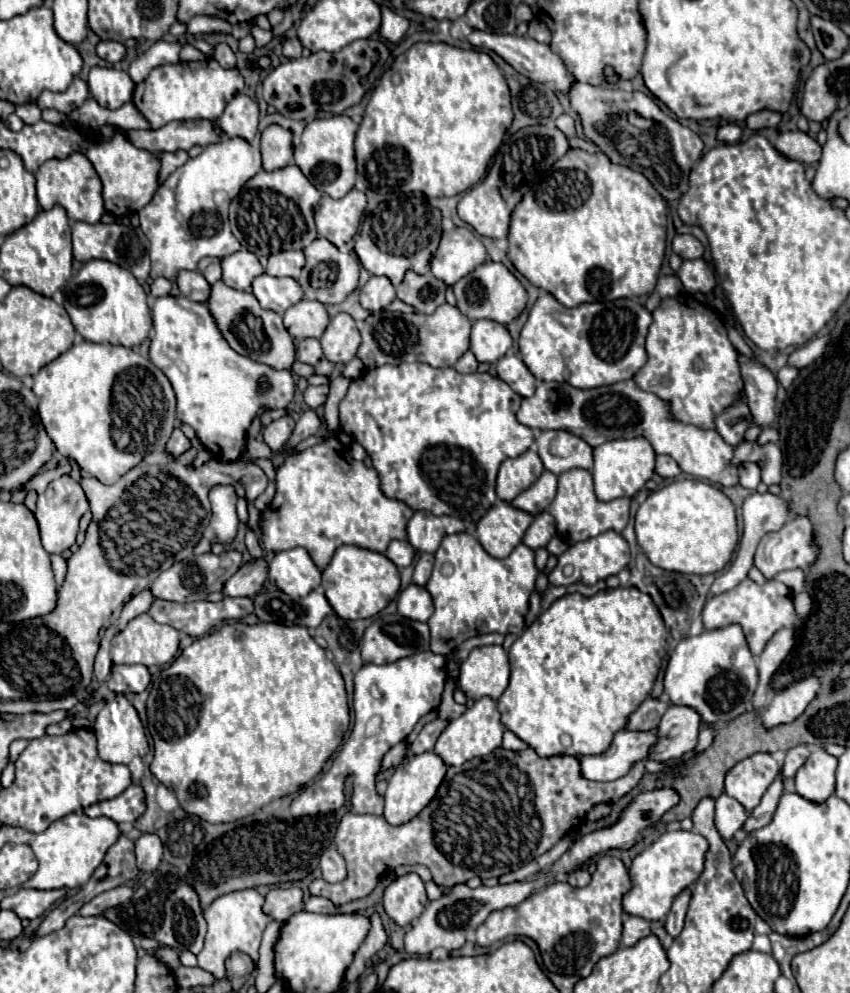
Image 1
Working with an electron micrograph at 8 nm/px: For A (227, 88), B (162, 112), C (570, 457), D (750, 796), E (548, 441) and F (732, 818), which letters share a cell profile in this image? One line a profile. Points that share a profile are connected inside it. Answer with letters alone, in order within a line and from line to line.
A B
C E
D
F

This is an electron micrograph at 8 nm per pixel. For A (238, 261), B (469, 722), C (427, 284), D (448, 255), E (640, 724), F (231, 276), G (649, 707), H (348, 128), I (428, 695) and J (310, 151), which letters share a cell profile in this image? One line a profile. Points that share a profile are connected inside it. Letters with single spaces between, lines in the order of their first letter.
A F
B
C
D
E G
H J
I

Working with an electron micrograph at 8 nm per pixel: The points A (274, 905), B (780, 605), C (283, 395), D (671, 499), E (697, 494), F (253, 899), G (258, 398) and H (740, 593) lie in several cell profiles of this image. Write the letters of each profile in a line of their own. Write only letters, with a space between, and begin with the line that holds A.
A
B H
C G
D E
F

